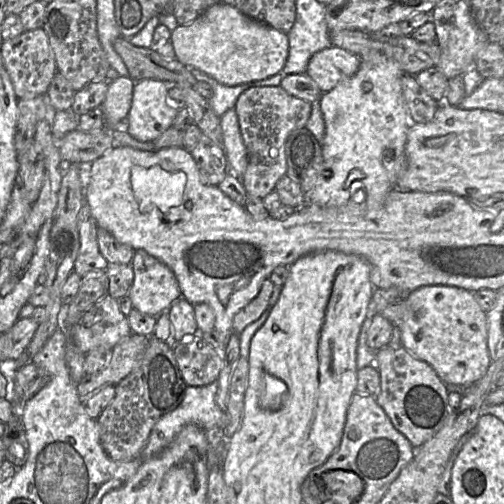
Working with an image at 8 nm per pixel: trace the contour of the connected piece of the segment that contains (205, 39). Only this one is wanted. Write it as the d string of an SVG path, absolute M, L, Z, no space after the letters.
M226 3L214 4L193 22L178 25L169 40L178 61L187 67L203 71L226 86L264 80L280 73L289 48L286 33L249 18Z

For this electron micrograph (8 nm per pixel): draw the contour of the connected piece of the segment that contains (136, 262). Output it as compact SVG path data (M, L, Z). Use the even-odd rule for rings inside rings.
M136 250L131 266L134 280L127 295L133 308L157 317L167 312L182 297L173 271L146 251Z

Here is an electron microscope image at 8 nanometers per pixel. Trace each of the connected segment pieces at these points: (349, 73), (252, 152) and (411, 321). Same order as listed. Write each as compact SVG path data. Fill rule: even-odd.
M338 47L325 48L309 60L306 74L313 79L322 93L352 77L359 69L360 58Z
M280 85L251 87L240 94L235 110L248 160L241 181L248 195L263 199L275 190L278 180L286 174L286 141L292 132L306 127L311 103L290 95Z
M428 285L408 292L404 316L398 324L403 347L428 363L445 384L473 384L480 380L491 364L488 349L487 313L480 307L475 294L450 285Z

